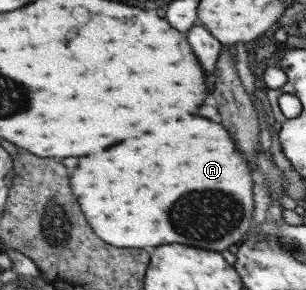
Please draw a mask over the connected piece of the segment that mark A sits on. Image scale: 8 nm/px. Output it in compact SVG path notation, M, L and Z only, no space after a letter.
M190 112L178 120L166 118L166 122L152 122L148 124L146 134L142 132L104 152L80 158L70 178L70 188L92 230L116 248L151 249L178 242L220 253L240 243L252 230L254 222L252 170L246 170L247 163L244 164L244 158L236 148L230 134L220 124L196 118Z

